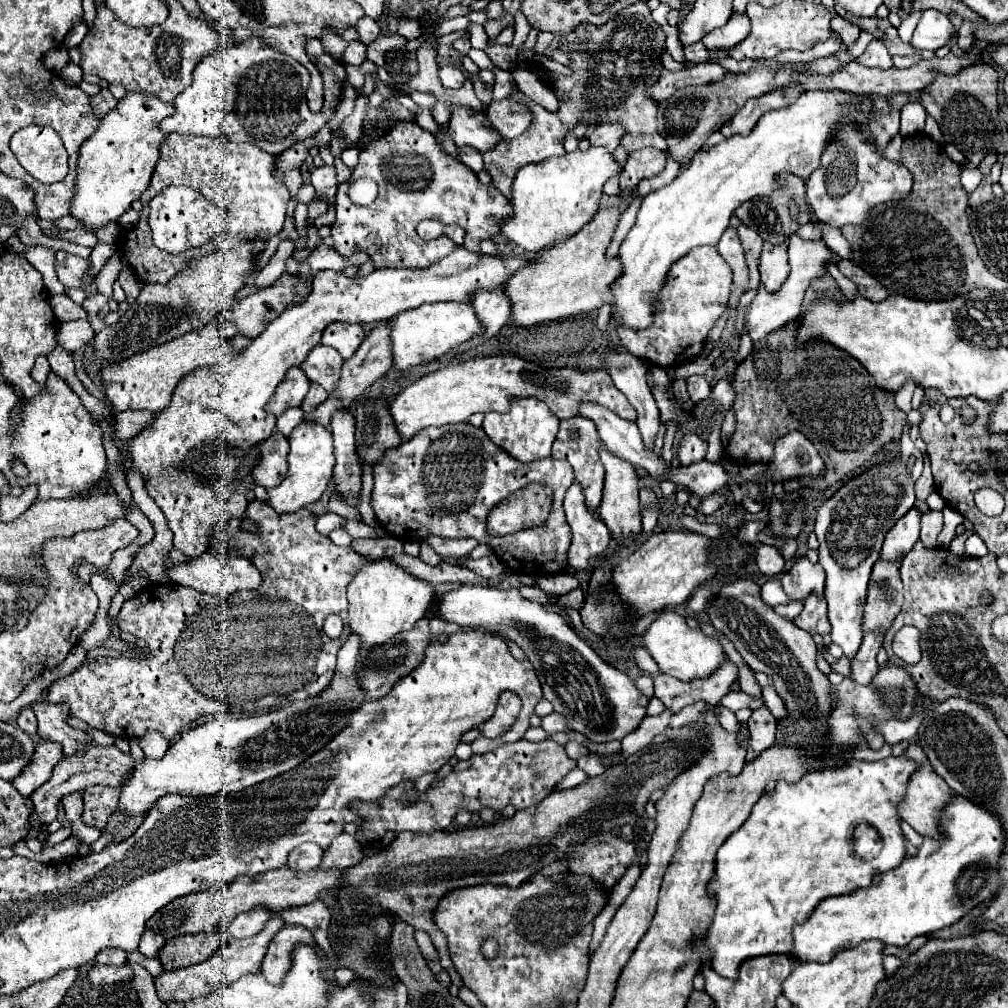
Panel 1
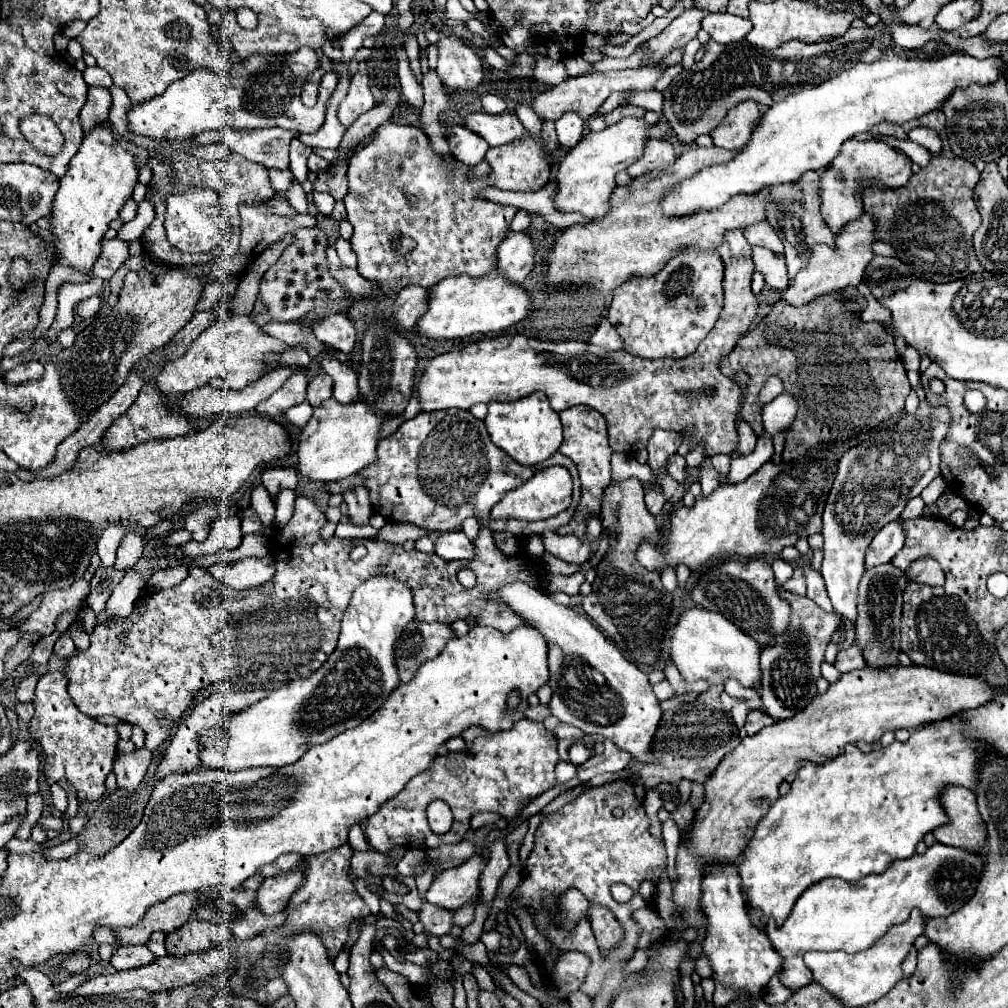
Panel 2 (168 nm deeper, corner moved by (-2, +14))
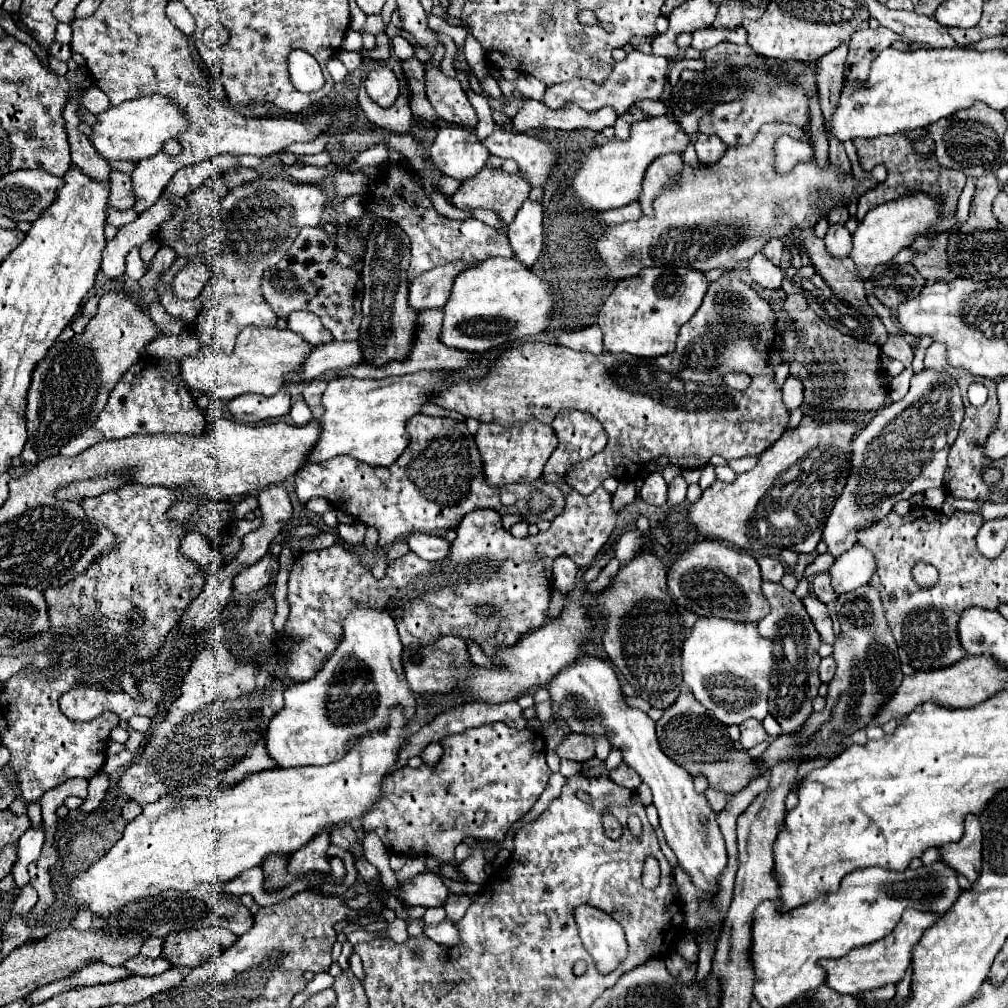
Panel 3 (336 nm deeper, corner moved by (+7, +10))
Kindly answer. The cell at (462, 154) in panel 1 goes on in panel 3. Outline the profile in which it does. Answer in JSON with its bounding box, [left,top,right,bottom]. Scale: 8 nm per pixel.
[429,127,489,181]

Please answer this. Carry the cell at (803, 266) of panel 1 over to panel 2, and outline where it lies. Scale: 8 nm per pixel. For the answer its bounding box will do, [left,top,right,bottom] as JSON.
[774,215,876,307]

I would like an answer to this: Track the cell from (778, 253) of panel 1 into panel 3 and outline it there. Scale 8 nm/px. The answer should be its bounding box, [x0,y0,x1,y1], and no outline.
[747,253,783,289]

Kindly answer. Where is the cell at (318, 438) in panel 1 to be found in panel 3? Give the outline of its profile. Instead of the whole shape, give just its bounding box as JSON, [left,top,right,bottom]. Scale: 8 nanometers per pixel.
[309,369,449,465]

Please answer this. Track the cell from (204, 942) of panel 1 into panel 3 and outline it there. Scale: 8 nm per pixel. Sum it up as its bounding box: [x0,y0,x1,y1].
[161,927,237,967]

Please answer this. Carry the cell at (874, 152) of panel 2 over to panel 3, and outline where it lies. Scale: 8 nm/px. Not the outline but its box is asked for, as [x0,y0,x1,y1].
[825,225,851,257]

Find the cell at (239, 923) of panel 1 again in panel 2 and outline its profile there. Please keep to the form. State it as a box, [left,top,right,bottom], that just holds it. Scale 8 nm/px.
[256,861,304,915]

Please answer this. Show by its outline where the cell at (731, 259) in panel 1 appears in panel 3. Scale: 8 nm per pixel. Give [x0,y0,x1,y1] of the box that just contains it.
[435,277,789,495]

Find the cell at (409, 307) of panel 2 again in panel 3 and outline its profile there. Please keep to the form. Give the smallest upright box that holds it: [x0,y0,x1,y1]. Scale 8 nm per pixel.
[409,261,477,311]

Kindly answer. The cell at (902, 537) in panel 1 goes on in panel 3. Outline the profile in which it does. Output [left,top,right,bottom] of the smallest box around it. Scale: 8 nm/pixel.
[831,545,875,595]

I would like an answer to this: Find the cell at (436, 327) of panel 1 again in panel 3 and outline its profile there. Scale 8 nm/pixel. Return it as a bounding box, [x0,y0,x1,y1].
[441,257,555,353]

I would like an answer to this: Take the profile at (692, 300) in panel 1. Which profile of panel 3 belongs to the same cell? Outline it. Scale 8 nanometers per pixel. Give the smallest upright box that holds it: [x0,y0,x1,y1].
[597,267,709,357]

